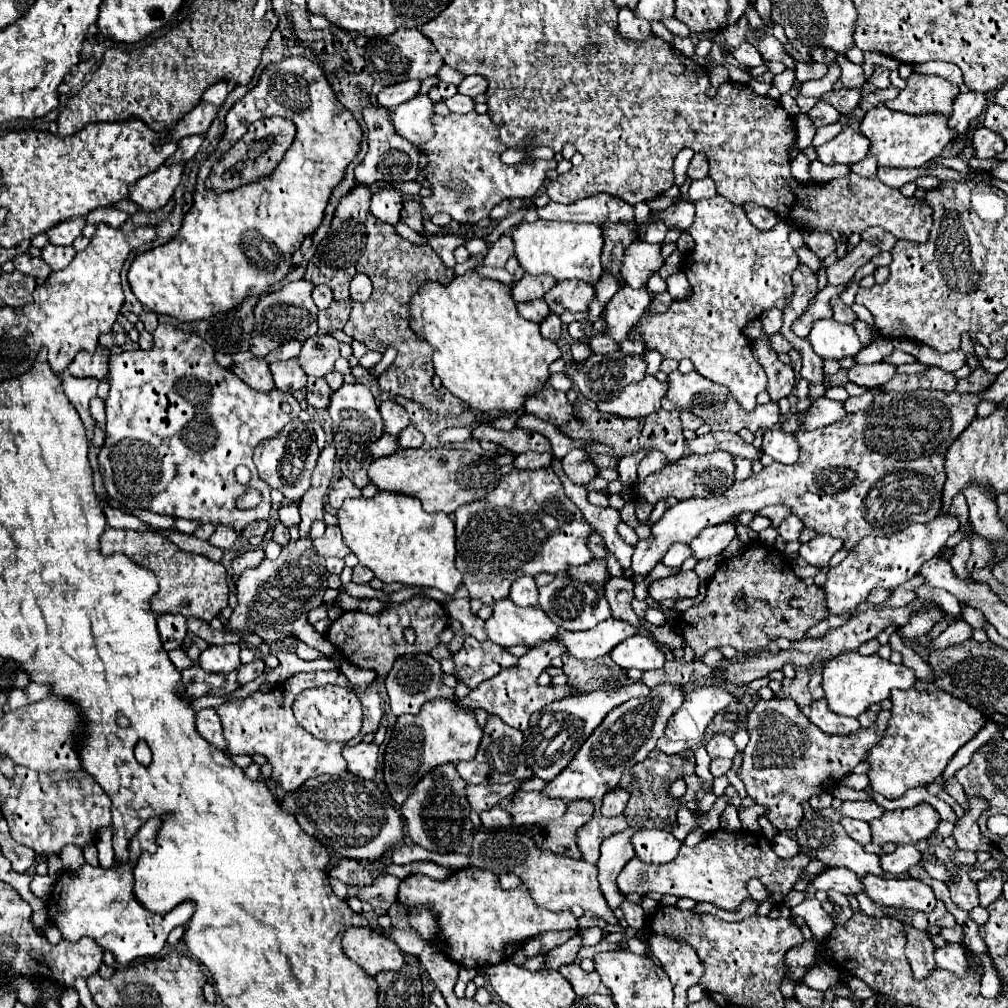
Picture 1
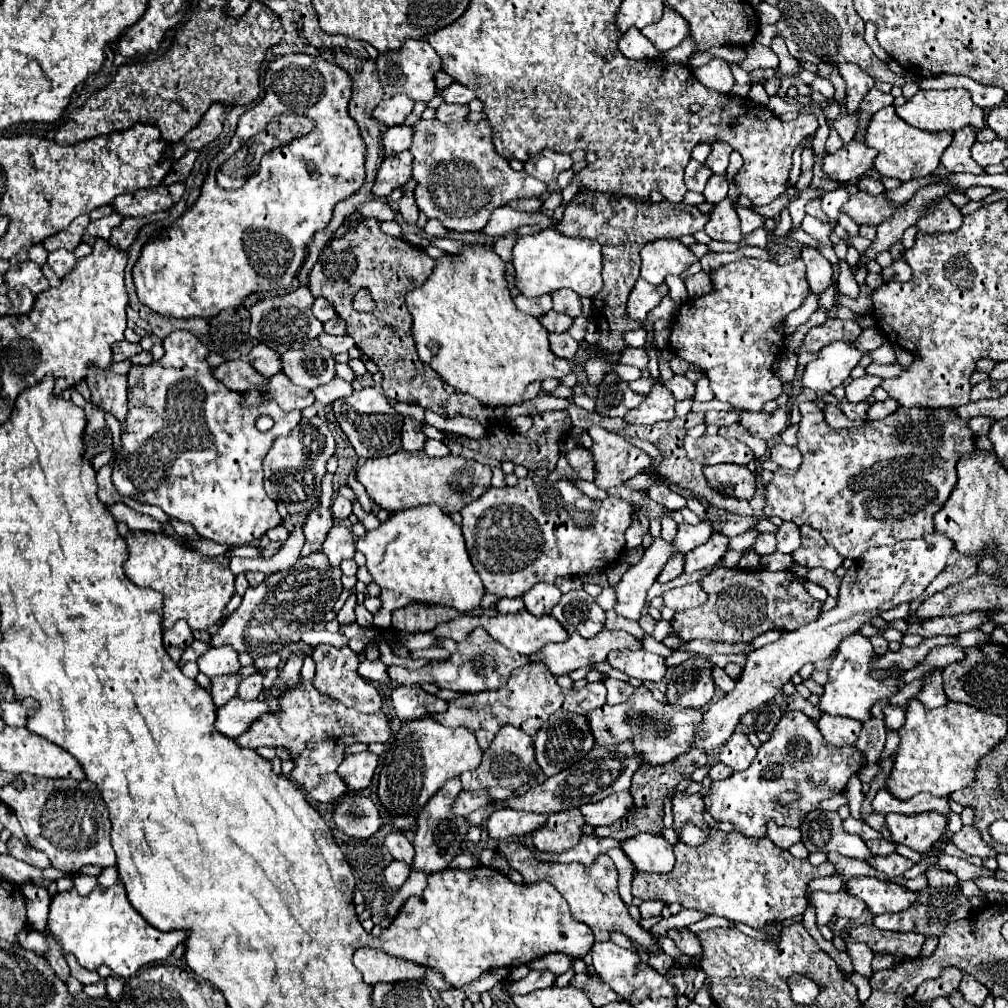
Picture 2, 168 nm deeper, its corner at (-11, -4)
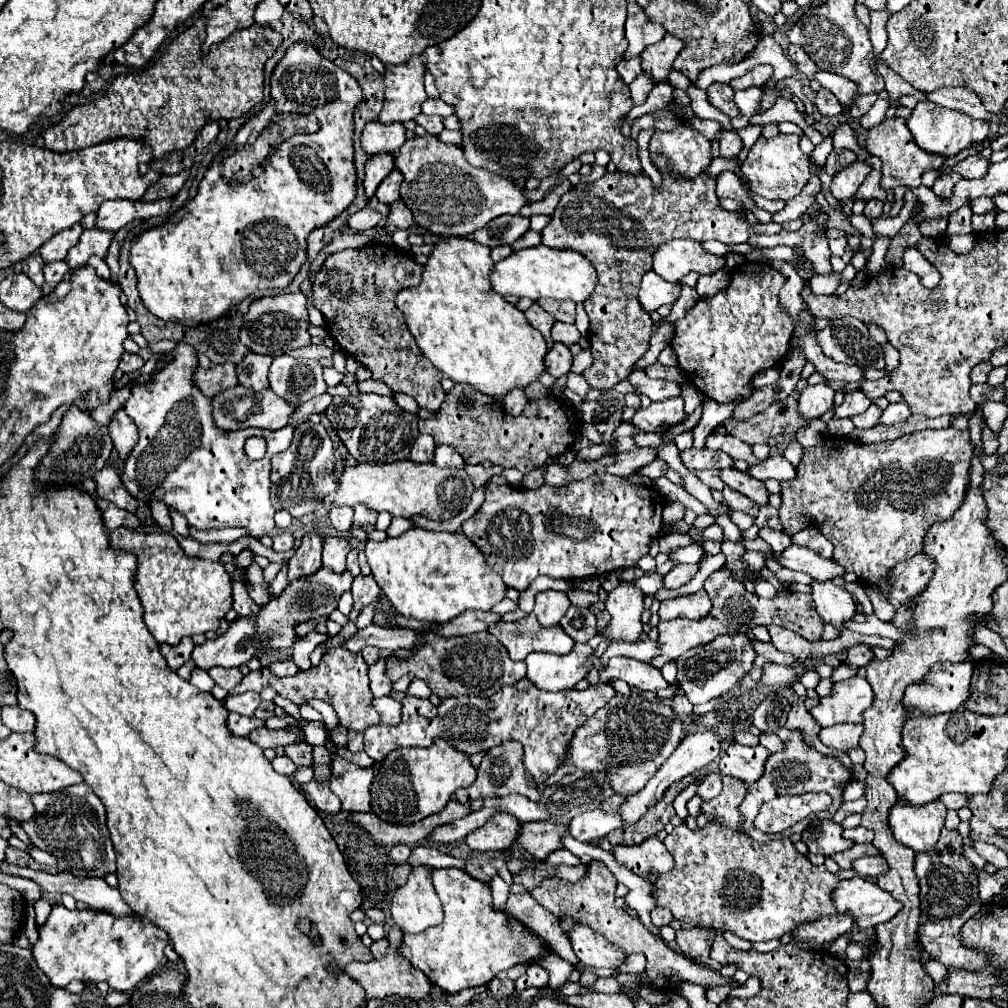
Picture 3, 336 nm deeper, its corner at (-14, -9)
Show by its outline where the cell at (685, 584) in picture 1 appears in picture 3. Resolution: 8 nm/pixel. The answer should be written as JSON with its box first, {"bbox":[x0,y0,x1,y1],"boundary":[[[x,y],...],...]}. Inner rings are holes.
{"bbox":[659,589,713,621],"boundary":[[[701,589],[697,593],[689,593],[689,595],[661,601],[659,617],[661,617],[661,621],[669,621],[669,619],[677,619],[677,617],[703,619],[709,615],[711,605],[713,603],[711,603],[709,595],[705,593],[705,589]]]}

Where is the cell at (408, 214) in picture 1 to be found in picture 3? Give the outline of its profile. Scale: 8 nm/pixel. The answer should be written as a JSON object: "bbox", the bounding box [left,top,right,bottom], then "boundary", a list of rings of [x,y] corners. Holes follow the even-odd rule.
{"bbox":[387,199,413,229],"boundary":[[[399,199],[395,203],[389,205],[389,217],[387,217],[387,223],[397,227],[397,229],[409,229],[413,225],[413,219],[411,219],[411,213],[407,211],[405,203]]]}

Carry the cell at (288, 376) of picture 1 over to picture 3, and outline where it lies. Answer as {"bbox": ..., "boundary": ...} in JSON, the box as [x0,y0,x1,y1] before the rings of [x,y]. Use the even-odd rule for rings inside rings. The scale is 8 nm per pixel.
{"bbox":[211,385,295,431],"boundary":[[[241,385],[217,393],[211,401],[213,401],[213,423],[225,431],[237,431],[247,427],[261,427],[261,429],[275,431],[285,427],[291,413],[295,411],[293,407],[287,407],[287,403],[283,403],[283,399],[279,399],[271,389],[255,393],[255,391],[247,391],[247,387]]]}

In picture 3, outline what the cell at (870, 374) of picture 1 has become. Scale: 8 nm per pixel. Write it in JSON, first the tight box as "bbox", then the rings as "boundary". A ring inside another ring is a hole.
{"bbox":[833,389,871,419],"boundary":[[[855,389],[855,391],[845,395],[843,403],[835,409],[835,417],[833,419],[847,419],[847,417],[853,417],[853,415],[859,415],[859,413],[867,411],[869,405],[871,405],[871,399],[867,399],[863,395],[863,391]]]}

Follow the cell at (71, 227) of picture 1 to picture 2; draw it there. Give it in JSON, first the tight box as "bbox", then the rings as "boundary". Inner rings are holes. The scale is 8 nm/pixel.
{"bbox":[42,216,90,252],"boundary":[[[80,216],[80,218],[76,218],[76,222],[72,222],[72,226],[62,230],[60,234],[54,234],[52,238],[46,238],[42,244],[48,252],[54,252],[58,248],[66,248],[66,250],[74,252],[76,246],[82,242],[82,236],[84,236],[84,230],[88,228],[88,224],[90,224],[90,218]]]}

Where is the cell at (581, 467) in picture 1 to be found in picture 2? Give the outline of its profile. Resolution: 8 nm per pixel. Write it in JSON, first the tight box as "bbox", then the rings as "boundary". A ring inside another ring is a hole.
{"bbox":[572,426,652,490],"boundary":[[[592,426],[588,430],[584,428],[572,428],[572,436],[578,438],[580,434],[590,434],[594,440],[594,446],[588,448],[594,462],[594,484],[602,490],[608,490],[612,486],[624,484],[628,478],[640,474],[644,468],[652,466],[652,458],[630,444],[626,438],[608,432],[600,426]]]}

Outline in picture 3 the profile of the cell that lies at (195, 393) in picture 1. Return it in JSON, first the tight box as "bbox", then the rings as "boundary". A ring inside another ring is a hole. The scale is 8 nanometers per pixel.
{"bbox":[123,343,293,539],"boundary":[[[177,343],[173,351],[175,361],[161,369],[155,377],[151,377],[143,385],[135,385],[131,389],[131,397],[125,401],[125,413],[135,421],[139,429],[139,443],[131,451],[129,459],[125,461],[123,471],[123,485],[125,489],[139,501],[165,501],[169,507],[175,507],[179,513],[187,517],[187,523],[195,529],[225,529],[225,527],[245,527],[251,531],[255,539],[269,535],[275,527],[273,515],[275,509],[271,505],[271,455],[285,451],[293,441],[293,427],[283,427],[279,431],[219,431],[211,423],[211,399],[199,395],[195,385],[191,383],[191,371],[197,367],[195,349],[187,343]],[[247,437],[263,437],[267,441],[267,453],[261,461],[251,461],[243,445]]]}

